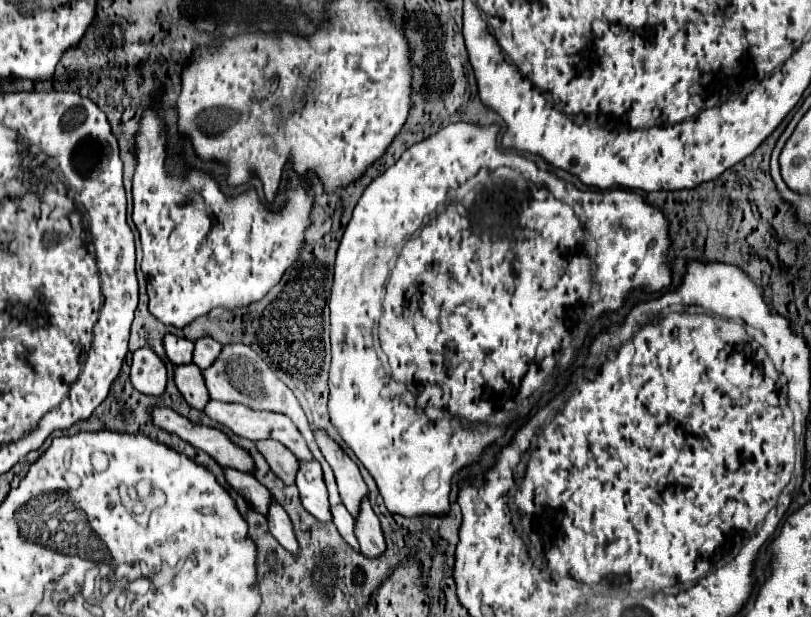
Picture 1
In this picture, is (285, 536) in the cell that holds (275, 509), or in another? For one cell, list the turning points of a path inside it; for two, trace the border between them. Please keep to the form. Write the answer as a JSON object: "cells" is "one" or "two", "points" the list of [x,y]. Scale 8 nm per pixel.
{"cells":"one","points":[[278,523]]}

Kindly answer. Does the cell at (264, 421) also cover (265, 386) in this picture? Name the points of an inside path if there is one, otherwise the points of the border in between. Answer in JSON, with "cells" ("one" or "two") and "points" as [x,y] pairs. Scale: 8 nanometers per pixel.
{"cells":"two","points":[[226,402],[240,403],[248,406],[248,408],[252,408],[252,410],[285,414],[288,418],[292,419],[292,422],[302,435]]}

